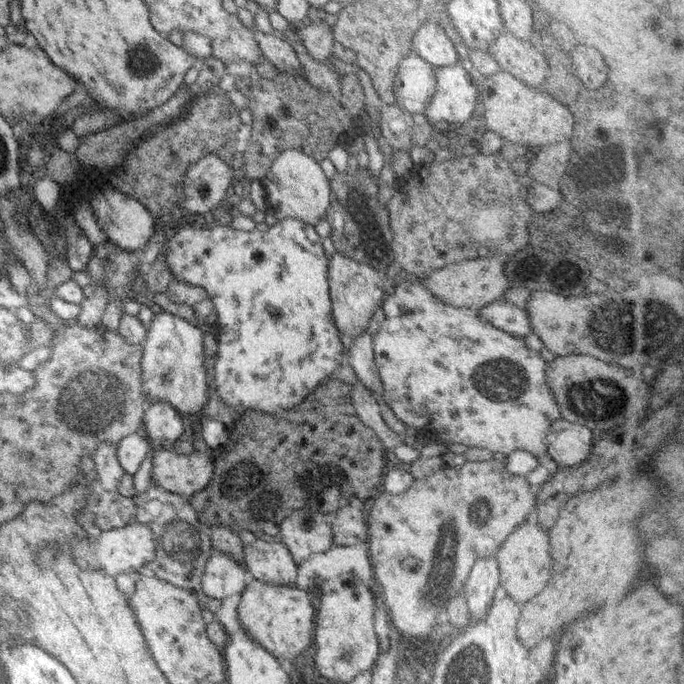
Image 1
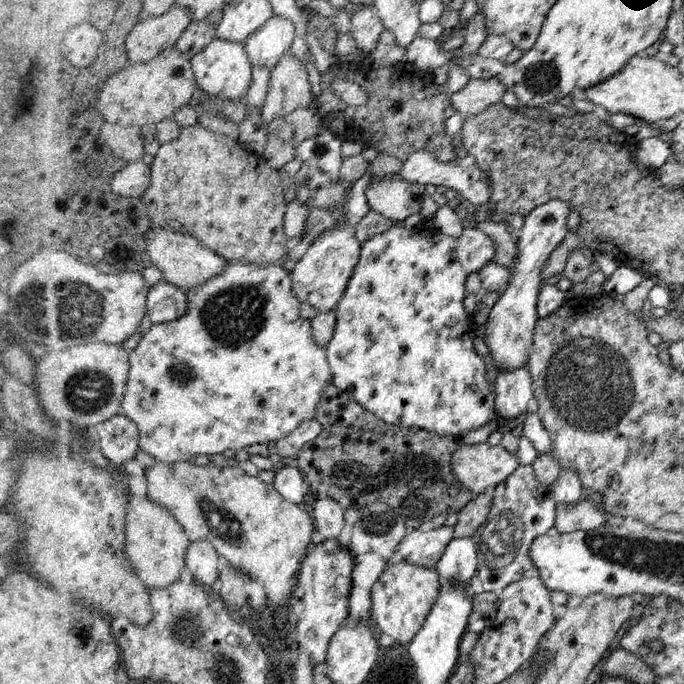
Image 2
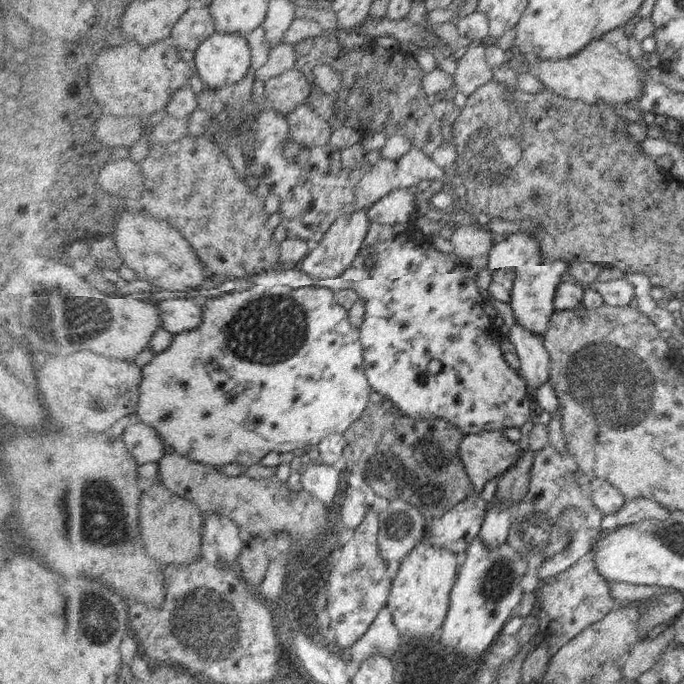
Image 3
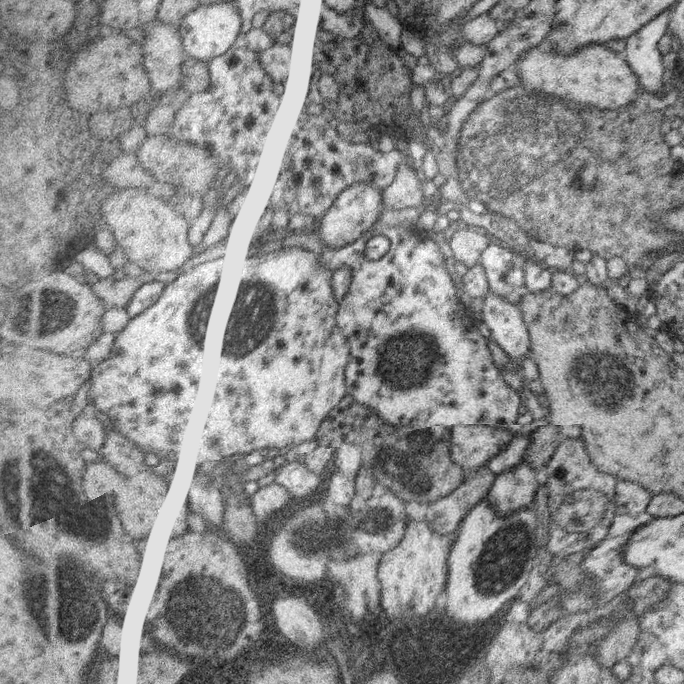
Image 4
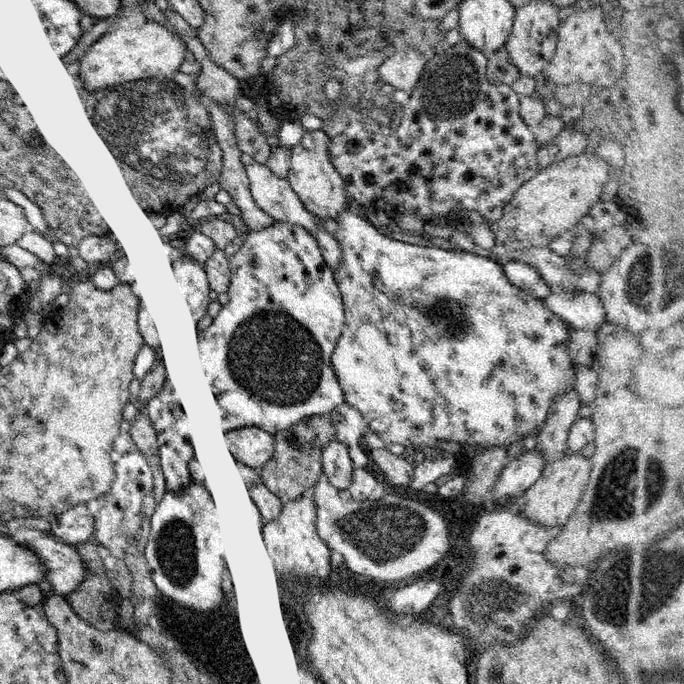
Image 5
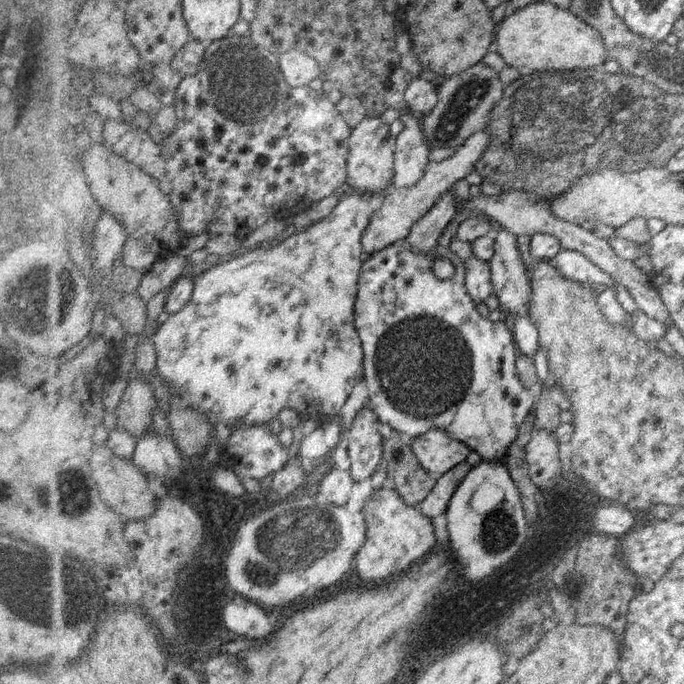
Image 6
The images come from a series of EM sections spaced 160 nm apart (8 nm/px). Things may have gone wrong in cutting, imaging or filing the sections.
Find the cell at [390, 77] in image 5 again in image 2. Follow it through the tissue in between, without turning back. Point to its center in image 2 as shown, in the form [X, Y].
[290, 87]

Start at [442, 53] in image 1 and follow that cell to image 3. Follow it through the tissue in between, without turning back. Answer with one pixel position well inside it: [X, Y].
[243, 9]

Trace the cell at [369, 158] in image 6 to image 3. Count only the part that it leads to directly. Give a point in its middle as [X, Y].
[338, 254]

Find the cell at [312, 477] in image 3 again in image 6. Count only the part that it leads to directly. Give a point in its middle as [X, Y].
[256, 453]

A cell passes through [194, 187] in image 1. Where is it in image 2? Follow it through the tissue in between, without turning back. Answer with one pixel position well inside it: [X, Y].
[421, 167]

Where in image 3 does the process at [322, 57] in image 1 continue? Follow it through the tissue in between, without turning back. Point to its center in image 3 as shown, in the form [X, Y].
[352, 5]

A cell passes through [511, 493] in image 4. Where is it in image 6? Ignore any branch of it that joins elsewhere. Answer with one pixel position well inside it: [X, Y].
[427, 359]

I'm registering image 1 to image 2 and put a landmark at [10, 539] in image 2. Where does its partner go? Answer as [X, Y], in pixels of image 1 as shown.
[669, 535]

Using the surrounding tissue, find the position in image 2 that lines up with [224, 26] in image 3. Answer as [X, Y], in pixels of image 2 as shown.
[222, 18]

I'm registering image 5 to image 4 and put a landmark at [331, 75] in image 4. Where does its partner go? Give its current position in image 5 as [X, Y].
[364, 82]

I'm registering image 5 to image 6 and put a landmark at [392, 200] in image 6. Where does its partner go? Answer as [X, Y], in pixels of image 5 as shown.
[295, 199]

